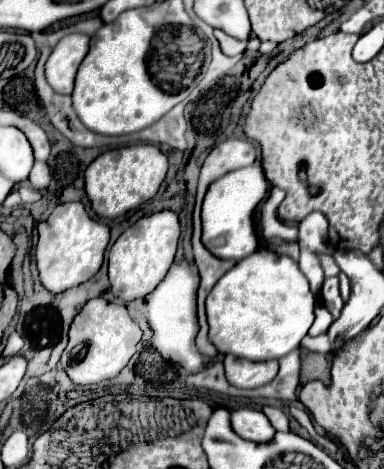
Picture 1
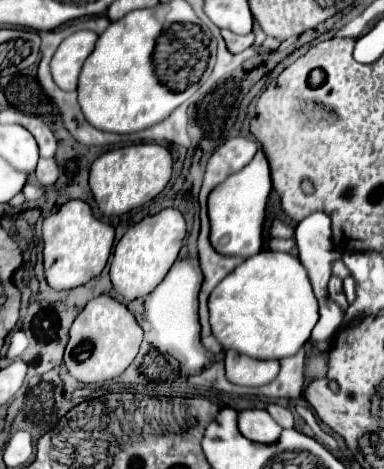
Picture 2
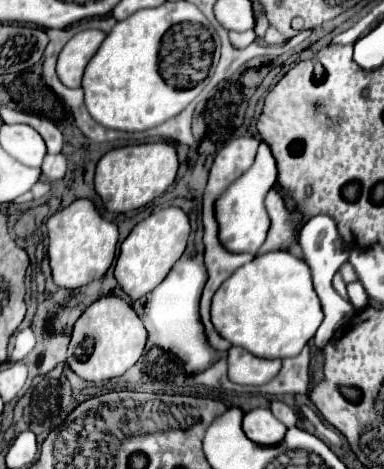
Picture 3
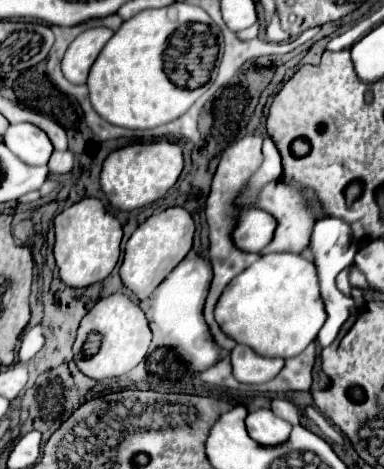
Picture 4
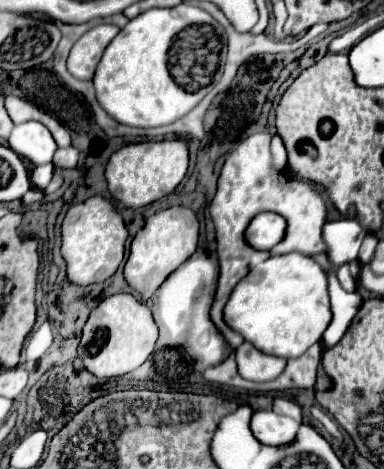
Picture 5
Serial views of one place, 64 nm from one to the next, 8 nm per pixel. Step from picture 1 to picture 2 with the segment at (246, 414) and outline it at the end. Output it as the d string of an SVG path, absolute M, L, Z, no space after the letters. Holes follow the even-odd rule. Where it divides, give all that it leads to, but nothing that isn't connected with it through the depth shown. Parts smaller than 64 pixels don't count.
M242 410L238 412L238 428L252 442L272 444L278 440L282 428L270 418L266 410Z

